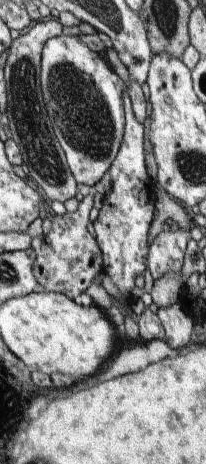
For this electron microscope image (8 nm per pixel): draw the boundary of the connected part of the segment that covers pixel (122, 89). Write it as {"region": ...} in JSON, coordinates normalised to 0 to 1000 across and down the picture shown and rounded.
{"region":[[[296,73],[228,86],[204,108],[194,140],[199,203],[218,216],[238,259],[262,267],[267,293],[320,332],[330,360],[374,397],[388,392],[451,405],[456,397],[500,384],[500,375],[534,366],[592,313],[612,272],[607,207],[621,190],[568,155],[539,151],[515,125],[490,114],[422,103],[413,91],[393,91],[374,75]]]}

